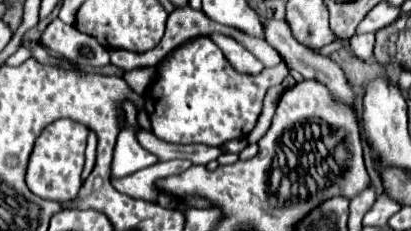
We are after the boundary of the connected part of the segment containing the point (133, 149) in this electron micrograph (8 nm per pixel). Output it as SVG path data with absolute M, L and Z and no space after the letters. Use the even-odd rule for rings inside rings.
M126 100L123 104L126 116L125 129L121 130L117 137L115 153L113 153L113 165L111 165L111 177L121 179L125 175L131 175L147 165L157 163L157 157L143 149L139 145L136 133L139 126L137 125L137 110L133 103Z

